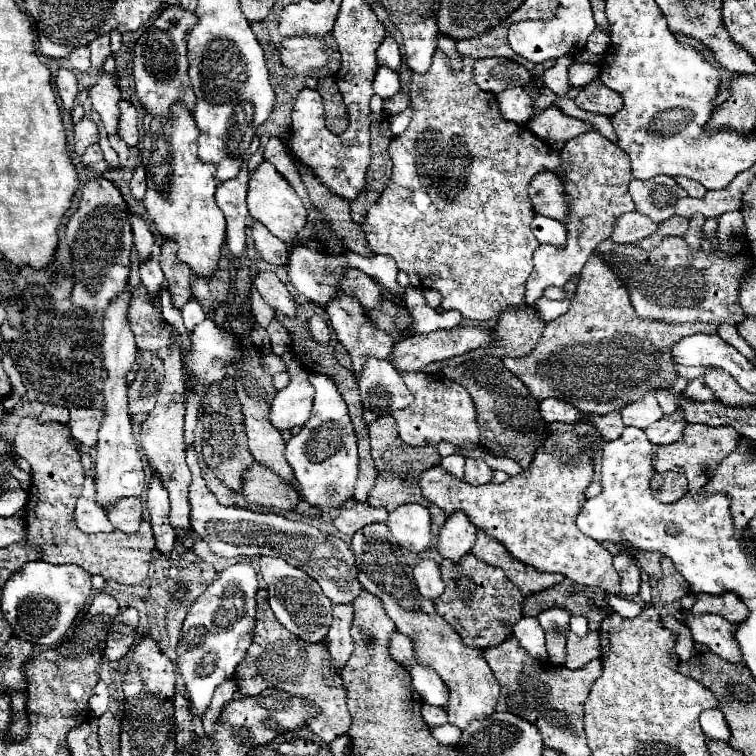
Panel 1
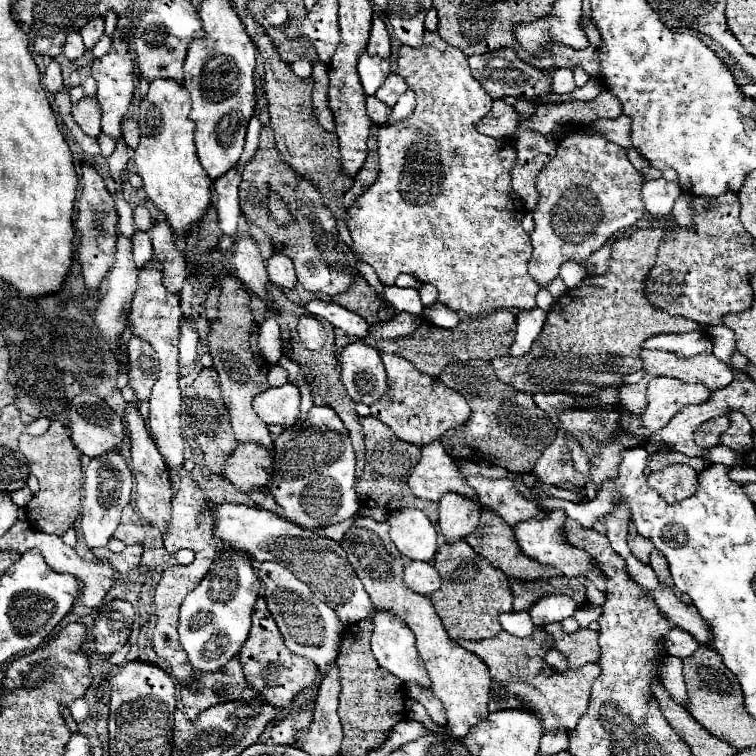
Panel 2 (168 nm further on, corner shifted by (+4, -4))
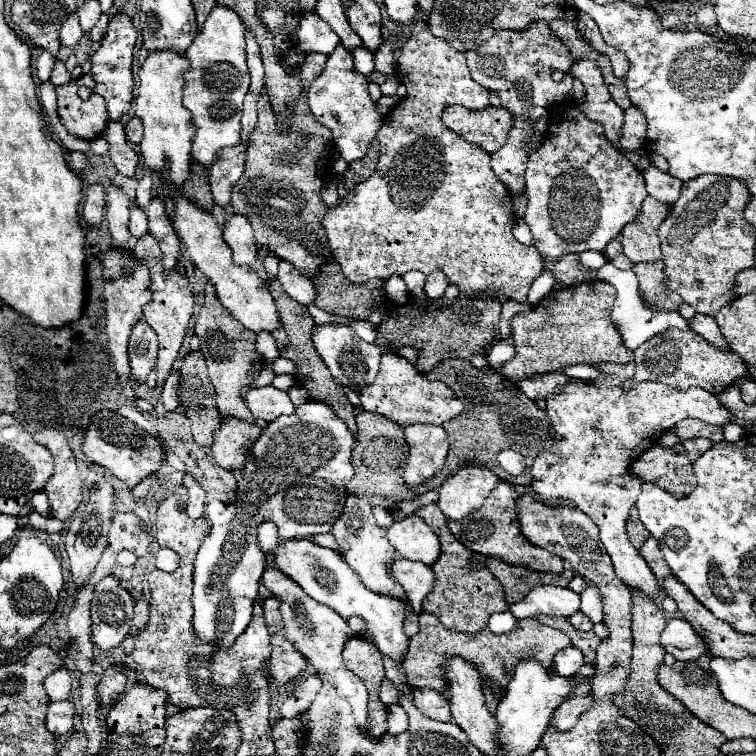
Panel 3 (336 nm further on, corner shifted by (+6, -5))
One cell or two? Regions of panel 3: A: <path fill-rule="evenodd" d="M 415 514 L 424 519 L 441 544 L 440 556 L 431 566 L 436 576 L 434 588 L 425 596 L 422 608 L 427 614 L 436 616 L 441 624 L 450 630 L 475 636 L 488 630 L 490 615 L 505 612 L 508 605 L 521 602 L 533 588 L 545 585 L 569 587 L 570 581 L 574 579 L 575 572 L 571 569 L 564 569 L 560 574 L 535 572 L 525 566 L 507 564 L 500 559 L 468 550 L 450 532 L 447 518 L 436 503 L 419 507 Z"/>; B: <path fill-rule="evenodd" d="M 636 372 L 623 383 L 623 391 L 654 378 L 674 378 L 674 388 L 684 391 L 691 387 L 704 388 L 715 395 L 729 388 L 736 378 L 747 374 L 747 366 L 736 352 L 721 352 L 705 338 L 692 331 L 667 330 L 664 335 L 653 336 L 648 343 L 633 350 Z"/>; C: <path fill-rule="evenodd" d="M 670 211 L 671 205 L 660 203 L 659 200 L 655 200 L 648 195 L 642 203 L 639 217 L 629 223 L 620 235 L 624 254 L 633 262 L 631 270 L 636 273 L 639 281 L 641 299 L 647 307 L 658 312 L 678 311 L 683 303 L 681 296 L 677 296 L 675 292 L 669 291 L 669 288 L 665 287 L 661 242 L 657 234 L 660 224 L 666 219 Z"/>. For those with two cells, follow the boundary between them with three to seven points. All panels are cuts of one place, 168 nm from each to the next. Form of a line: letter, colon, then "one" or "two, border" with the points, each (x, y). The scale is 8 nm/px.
A: two, border (487, 557), (485, 565), (501, 584), (504, 599), (509, 604)
B: one
C: two, border (660, 259), (646, 261), (633, 263)

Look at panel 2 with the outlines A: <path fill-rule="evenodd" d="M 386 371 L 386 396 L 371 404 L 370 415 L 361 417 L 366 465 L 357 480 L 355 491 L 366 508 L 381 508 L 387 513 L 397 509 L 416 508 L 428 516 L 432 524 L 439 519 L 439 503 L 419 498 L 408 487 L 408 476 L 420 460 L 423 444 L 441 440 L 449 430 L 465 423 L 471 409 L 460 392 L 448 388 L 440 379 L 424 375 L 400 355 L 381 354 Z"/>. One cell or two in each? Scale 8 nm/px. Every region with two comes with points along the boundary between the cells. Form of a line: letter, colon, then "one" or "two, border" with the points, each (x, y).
A: two, border (371, 416), (379, 418), (399, 438), (416, 444), (420, 448)

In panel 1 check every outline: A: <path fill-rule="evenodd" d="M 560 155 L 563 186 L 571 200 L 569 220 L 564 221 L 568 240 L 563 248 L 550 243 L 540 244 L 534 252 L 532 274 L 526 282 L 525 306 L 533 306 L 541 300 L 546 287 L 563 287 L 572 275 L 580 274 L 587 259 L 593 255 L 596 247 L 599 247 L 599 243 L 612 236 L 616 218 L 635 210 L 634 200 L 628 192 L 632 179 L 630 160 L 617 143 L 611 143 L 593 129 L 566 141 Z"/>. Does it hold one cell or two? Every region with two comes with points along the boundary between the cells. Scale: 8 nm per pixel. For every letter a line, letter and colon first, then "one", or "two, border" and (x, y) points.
A: one

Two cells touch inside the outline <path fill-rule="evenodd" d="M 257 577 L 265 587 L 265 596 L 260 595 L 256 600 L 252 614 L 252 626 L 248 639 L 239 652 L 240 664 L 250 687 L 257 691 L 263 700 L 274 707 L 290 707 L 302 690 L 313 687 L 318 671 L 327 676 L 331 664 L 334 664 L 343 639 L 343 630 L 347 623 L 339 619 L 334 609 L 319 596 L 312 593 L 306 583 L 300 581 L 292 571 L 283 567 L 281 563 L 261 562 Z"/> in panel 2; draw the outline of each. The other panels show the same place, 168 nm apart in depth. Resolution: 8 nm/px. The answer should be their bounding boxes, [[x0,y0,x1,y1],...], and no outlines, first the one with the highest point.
[[256,563,347,676],[238,595,318,708]]

